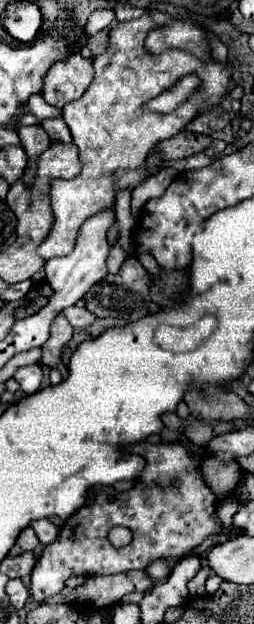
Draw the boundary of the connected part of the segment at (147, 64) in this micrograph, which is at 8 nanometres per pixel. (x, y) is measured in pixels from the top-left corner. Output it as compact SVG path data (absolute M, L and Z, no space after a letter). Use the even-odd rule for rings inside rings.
M142 16L138 20L120 22L116 28L112 28L106 50L100 56L92 58L94 78L84 96L62 108L62 118L70 128L72 142L78 146L82 170L72 180L50 182L48 196L54 220L50 234L38 246L38 254L44 260L70 254L80 224L96 210L108 208L114 202L114 182L110 178L114 170L138 168L160 138L170 138L172 134L178 134L198 112L218 104L222 94L226 92L232 74L226 64L218 64L214 60L202 64L198 58L192 58L182 50L166 50L158 56L144 52L146 34L154 26L156 24L148 16ZM190 72L200 74L202 88L200 94L192 96L192 102L188 102L188 106L182 106L182 110L168 116L142 110L144 102L148 102L164 88L172 86L180 76Z

